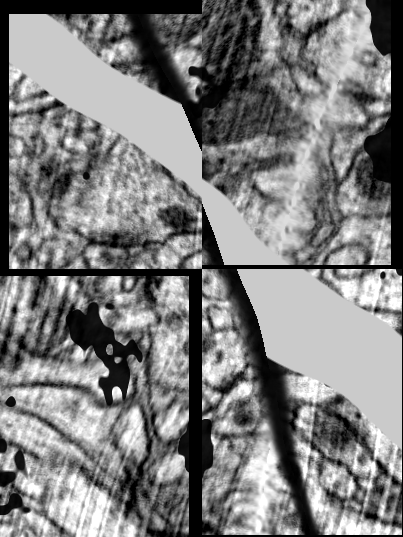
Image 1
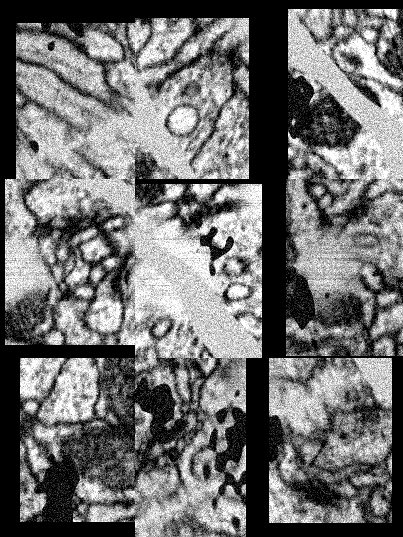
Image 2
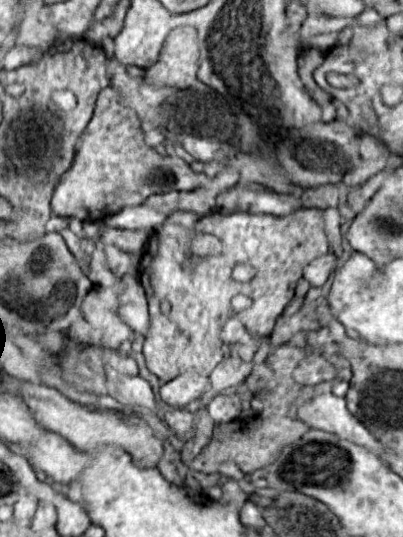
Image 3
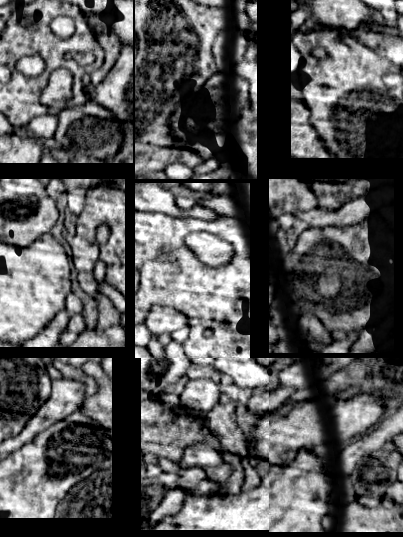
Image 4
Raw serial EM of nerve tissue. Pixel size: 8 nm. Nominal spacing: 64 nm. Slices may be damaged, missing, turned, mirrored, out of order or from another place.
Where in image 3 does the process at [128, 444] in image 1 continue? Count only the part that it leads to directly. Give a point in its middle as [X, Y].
[129, 390]

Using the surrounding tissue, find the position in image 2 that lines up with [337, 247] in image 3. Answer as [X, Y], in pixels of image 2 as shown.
[186, 410]

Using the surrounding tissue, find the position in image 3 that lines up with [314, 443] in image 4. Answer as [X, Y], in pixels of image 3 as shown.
[112, 451]

